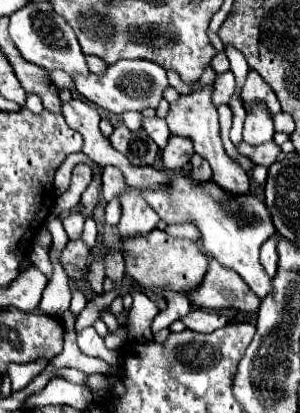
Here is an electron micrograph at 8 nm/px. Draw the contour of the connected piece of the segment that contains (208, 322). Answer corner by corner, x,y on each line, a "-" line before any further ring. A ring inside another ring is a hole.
192,308
188,312
188,316
182,318
182,322
186,324
186,328
194,330
194,332
214,332
222,326
226,326
226,316
214,310
202,310
202,308

